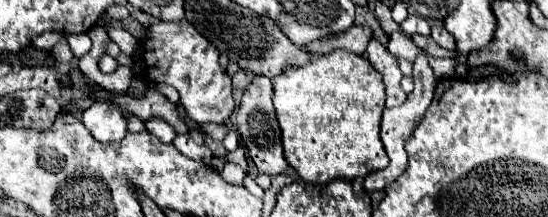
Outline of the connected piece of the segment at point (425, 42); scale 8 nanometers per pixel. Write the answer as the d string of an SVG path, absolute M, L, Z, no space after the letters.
M413 35L411 37L413 41L415 41L415 45L417 47L421 47L421 49L425 49L429 55L433 55L433 57L455 57L455 53L453 51L449 51L449 49L443 49L443 47L439 47L431 37L423 37L423 35Z

